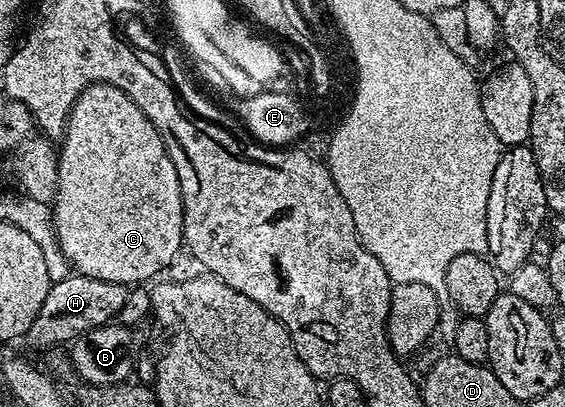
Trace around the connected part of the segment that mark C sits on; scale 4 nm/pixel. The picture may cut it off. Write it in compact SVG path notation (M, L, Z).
M91 82L88 83L86 90L81 93L75 99L75 104L71 107L71 113L69 114L69 118L67 119L67 126L63 129L63 134L61 137L61 143L58 145L57 148L57 155L59 158L59 177L57 178L57 190L55 191L55 199L53 201L53 211L54 211L54 223L55 223L55 232L56 232L56 240L60 244L61 250L64 252L64 257L67 259L67 263L70 265L72 269L80 276L88 276L89 278L95 279L103 279L105 282L113 282L115 284L125 284L128 286L139 286L142 285L144 282L149 282L145 280L154 281L156 277L155 275L158 274L162 268L167 268L170 266L171 263L175 260L175 255L178 254L179 248L180 252L181 249L184 247L183 242L183 199L181 198L181 182L177 178L177 170L173 166L173 158L169 158L169 154L165 150L165 142L161 138L161 134L157 130L157 126L153 126L153 122L149 122L147 120L147 115L139 109L135 103L130 100L126 94L124 94L121 89L117 86L113 86L112 84L105 84L102 82Z

